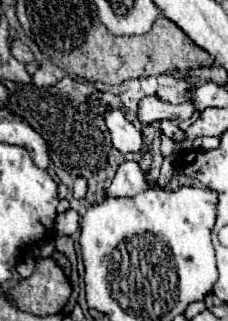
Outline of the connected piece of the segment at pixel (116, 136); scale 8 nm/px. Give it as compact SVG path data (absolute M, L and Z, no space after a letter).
M91 106L93 112L105 116L107 128L111 132L113 146L127 154L127 152L139 152L143 148L143 134L139 128L135 128L119 110L105 110L103 106Z

